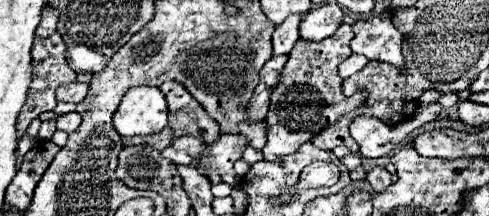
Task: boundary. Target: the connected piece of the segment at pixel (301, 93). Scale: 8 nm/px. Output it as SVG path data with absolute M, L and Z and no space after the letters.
M340 24L340 28L336 30L334 36L322 40L322 42L306 42L306 40L298 40L298 44L292 48L292 52L288 54L288 62L280 74L280 82L278 86L272 90L272 98L270 98L270 108L266 114L266 146L262 148L264 160L266 162L276 162L284 156L294 154L302 144L310 142L318 132L322 132L324 128L328 128L330 124L334 124L340 116L356 110L360 104L350 104L352 98L346 98L340 90L342 86L342 78L338 76L338 64L344 62L352 50L350 50L350 40L352 40L354 32L350 24Z

